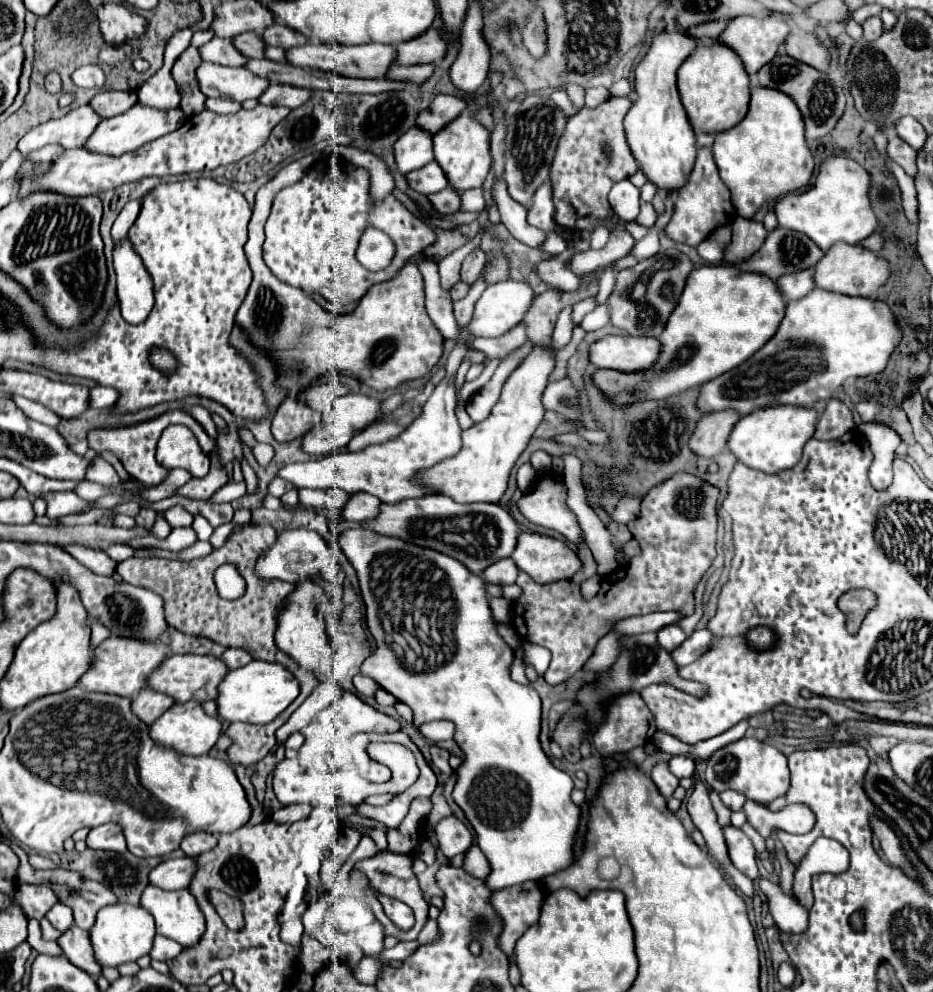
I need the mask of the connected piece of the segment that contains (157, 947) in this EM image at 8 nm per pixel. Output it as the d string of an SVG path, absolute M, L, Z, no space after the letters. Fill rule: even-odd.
M157 935L149 955L151 955L151 959L157 959L157 961L169 961L169 959L177 957L181 951L183 949L181 949L181 945L177 945L177 941L169 941L167 937Z

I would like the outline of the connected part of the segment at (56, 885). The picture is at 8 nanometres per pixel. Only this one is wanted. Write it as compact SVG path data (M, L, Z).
M11 843L15 855L19 857L19 869L17 869L17 881L21 883L37 883L37 885L47 885L49 889L53 889L53 893L57 895L59 903L71 907L73 911L73 917L75 917L75 925L79 925L81 929L89 931L95 923L95 915L101 907L107 907L107 905L115 905L117 903L117 897L113 895L111 889L107 889L105 885L101 885L99 881L93 881L93 879L87 879L83 875L79 875L77 871L67 871L67 869L53 869L53 871L35 871L29 861L27 861L27 853L17 847L15 843Z

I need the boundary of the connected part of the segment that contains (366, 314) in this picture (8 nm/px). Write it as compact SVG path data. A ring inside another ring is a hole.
M311 154L285 165L257 191L253 217L249 221L249 241L245 243L245 255L253 269L253 283L235 315L235 325L247 335L255 349L271 353L275 363L281 367L281 387L287 393L273 415L271 431L277 441L291 441L313 427L319 431L323 423L331 423L325 421L328 412L309 409L307 403L297 399L303 389L327 373L335 371L339 375L353 377L375 391L387 391L397 389L407 381L421 379L443 355L443 337L427 317L423 279L415 263L407 263L393 279L373 285L361 297L359 305L345 315L333 315L315 301L307 303L305 295L295 295L299 289L273 277L269 267L263 263L263 225L269 217L275 195L283 187L297 183L316 161ZM297 299L303 301L299 303Z

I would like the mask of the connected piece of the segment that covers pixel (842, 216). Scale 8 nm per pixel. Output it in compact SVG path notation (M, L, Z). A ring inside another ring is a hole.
M829 157L821 163L817 181L809 191L797 195L791 193L777 201L775 215L779 227L805 233L823 251L829 251L839 241L859 245L859 241L879 229L877 217L867 199L867 189L869 173L859 163L843 157Z

